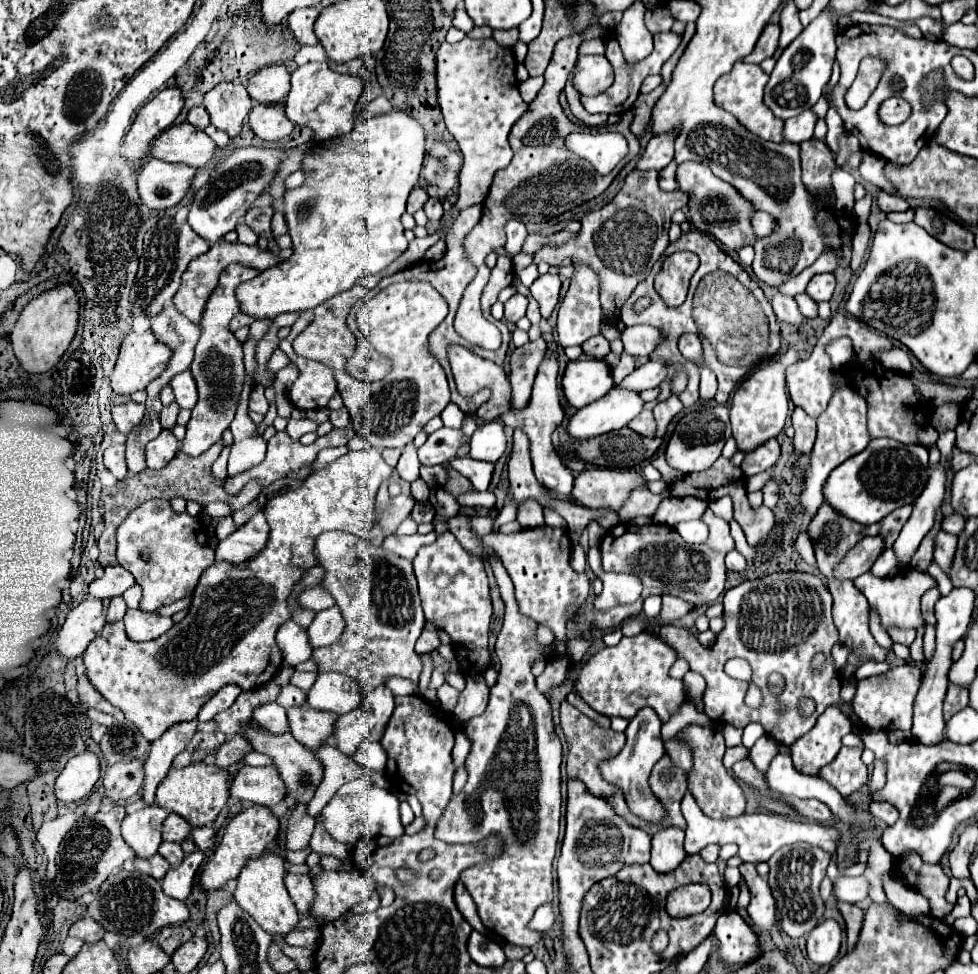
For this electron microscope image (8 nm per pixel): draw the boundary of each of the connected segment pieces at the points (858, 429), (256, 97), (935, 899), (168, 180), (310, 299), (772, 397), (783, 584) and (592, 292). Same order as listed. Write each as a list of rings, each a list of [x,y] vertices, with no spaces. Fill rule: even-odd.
[[[842,387],[840,391],[836,391],[828,409],[818,419],[818,439],[812,449],[812,461],[810,461],[810,469],[806,471],[804,491],[802,491],[802,505],[810,515],[814,515],[818,507],[824,503],[824,483],[832,473],[832,469],[836,469],[852,455],[864,451],[868,441],[870,435],[866,431],[866,403],[864,399],[860,399],[860,395]]]
[[[270,65],[254,73],[248,81],[248,95],[254,103],[272,105],[282,101],[290,91],[290,73],[286,65]]]
[[[912,851],[898,859],[896,873],[906,887],[918,891],[930,901],[932,917],[943,919],[946,913],[952,911],[952,905],[946,901],[950,879],[940,863],[926,863],[918,853]]]
[[[150,159],[138,175],[138,193],[150,209],[170,209],[186,195],[196,169],[188,165],[172,165],[160,159]]]
[[[364,111],[348,135],[312,147],[302,161],[302,171],[306,173],[304,185],[286,189],[284,193],[284,217],[294,243],[294,253],[286,261],[262,271],[256,279],[238,287],[242,311],[256,319],[264,319],[290,311],[314,309],[332,295],[350,289],[362,277],[386,269],[408,247],[400,217],[406,211],[406,199],[412,187],[418,183],[422,157],[424,131],[418,121],[404,111],[390,111],[378,117]]]
[[[789,347],[785,353],[764,359],[736,389],[730,405],[730,423],[732,435],[738,443],[738,449],[748,453],[754,447],[766,443],[766,439],[776,437],[784,429],[788,415],[788,395],[786,395],[786,367],[798,361],[798,351]]]
[[[780,571],[756,577],[728,589],[724,593],[724,607],[726,627],[716,635],[716,643],[712,647],[702,647],[684,627],[646,627],[646,631],[672,643],[678,657],[684,657],[692,671],[704,675],[708,683],[704,691],[704,713],[708,719],[734,727],[746,727],[748,723],[758,721],[764,725],[766,735],[790,747],[814,727],[818,715],[826,707],[836,705],[846,717],[849,716],[850,708],[840,698],[840,673],[834,667],[830,653],[838,643],[838,631],[832,623],[832,595],[820,577],[804,571]],[[816,653],[826,653],[828,657],[820,673],[810,669],[810,659]],[[732,657],[744,657],[750,663],[752,683],[760,687],[764,697],[758,709],[744,705],[748,681],[736,681],[724,673],[724,663]],[[770,673],[780,673],[786,679],[786,689],[778,699],[768,693]],[[802,697],[812,697],[816,701],[816,711],[808,719],[800,717],[796,709]]]
[[[572,263],[574,265],[574,275],[570,281],[570,289],[564,297],[564,301],[560,303],[558,309],[558,341],[562,347],[570,347],[570,345],[582,345],[586,339],[590,339],[592,335],[600,333],[600,319],[602,319],[602,307],[600,307],[600,279],[598,275],[592,271],[592,267],[588,263]]]

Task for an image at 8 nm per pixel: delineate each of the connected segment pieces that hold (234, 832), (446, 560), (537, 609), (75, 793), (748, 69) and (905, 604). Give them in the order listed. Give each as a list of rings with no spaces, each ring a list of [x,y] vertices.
[[[252,805],[242,809],[238,815],[234,815],[224,831],[220,845],[216,847],[212,859],[206,863],[200,875],[200,883],[204,885],[204,889],[220,889],[226,885],[228,879],[236,879],[244,863],[250,857],[264,853],[268,843],[276,837],[276,833],[278,833],[278,819],[272,815],[272,811],[266,805]]]
[[[448,531],[438,535],[432,545],[420,547],[414,559],[414,573],[420,587],[426,621],[430,621],[438,629],[444,629],[450,635],[456,661],[460,663],[460,673],[464,677],[482,675],[492,663],[488,647],[492,599],[484,561],[478,555],[462,549],[460,541]]]
[[[534,527],[534,529],[522,529],[512,535],[486,535],[484,543],[494,547],[498,557],[502,559],[514,589],[516,589],[516,599],[520,605],[520,611],[534,619],[538,625],[546,625],[552,629],[556,639],[566,637],[566,607],[576,605],[580,607],[590,591],[590,581],[586,575],[574,573],[570,567],[570,549],[572,543],[566,535],[564,529],[554,529],[554,527]]]
[[[82,753],[72,757],[56,779],[54,795],[62,803],[74,803],[84,799],[100,777],[100,761],[94,753]]]
[[[736,61],[732,71],[722,75],[716,85],[714,85],[714,103],[732,113],[748,131],[756,133],[758,137],[766,139],[766,141],[774,141],[774,143],[784,143],[784,121],[774,117],[770,107],[764,103],[764,87],[768,83],[768,75],[764,71],[760,71],[758,65],[752,63],[744,63],[744,61]]]
[[[900,569],[894,577],[876,577],[870,571],[856,577],[856,587],[864,593],[864,597],[868,599],[870,607],[876,609],[882,627],[888,631],[892,627],[898,629],[918,629],[920,625],[924,625],[924,617],[920,611],[920,597],[924,595],[924,591],[928,591],[930,587],[936,585],[936,581],[922,571],[916,569]]]

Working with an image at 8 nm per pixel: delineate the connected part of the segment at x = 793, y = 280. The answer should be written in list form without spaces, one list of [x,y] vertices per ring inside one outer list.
[[[810,265],[810,267],[806,267],[800,275],[790,277],[790,279],[784,281],[782,285],[778,285],[778,291],[794,297],[794,295],[798,295],[798,293],[802,293],[802,291],[806,289],[806,285],[808,285],[808,281],[812,279],[812,275],[814,275],[814,269],[812,269],[812,265]]]

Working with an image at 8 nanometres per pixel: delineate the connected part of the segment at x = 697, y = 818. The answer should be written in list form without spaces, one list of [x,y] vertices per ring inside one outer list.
[[[690,789],[684,793],[682,813],[684,813],[684,819],[686,819],[684,851],[690,853],[690,855],[698,853],[708,843],[720,843],[720,845],[722,843],[736,843],[738,845],[737,854],[742,861],[757,864],[767,862],[780,847],[792,845],[792,843],[798,843],[798,841],[806,841],[810,845],[822,847],[824,851],[836,855],[836,839],[838,839],[836,829],[828,829],[828,827],[822,827],[818,823],[808,823],[808,821],[802,821],[802,819],[794,821],[790,817],[776,815],[776,813],[744,813],[744,815],[732,817],[732,819],[712,819],[708,815],[704,815],[704,811],[696,803]]]

